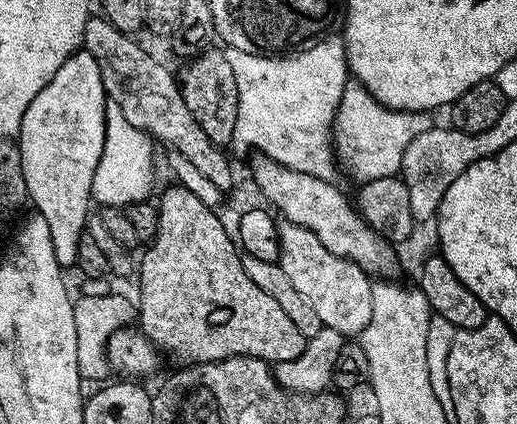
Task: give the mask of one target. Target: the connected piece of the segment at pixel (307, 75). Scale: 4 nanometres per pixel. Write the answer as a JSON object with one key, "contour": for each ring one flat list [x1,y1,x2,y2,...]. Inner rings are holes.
{"contour":[[330,36,311,48,284,56,239,52,239,48,226,49,224,56,231,64,231,72,235,72,239,88,239,120,233,146,257,150,253,152,283,164,288,170,332,179,333,121,343,88,351,80,344,37]]}

